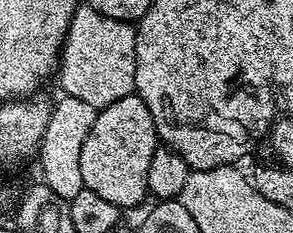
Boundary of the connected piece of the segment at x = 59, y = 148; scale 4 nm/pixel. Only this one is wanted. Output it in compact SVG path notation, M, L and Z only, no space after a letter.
M64 94L54 102L50 119L47 122L45 137L43 138L38 162L41 161L42 182L53 190L57 196L68 203L75 199L76 195L84 189L81 181L81 148L85 138L96 121L98 110L88 103Z

